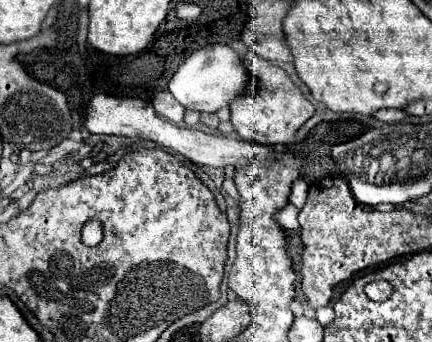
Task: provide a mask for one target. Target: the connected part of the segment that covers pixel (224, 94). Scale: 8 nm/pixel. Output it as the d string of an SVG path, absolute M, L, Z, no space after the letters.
M225 44L205 46L197 52L193 52L179 66L179 70L169 80L169 92L183 108L197 110L197 112L217 112L219 108L229 106L229 102L235 100L237 96L241 96L245 92L245 86L251 84L245 64L241 64L241 62L243 62L243 58L239 58Z

